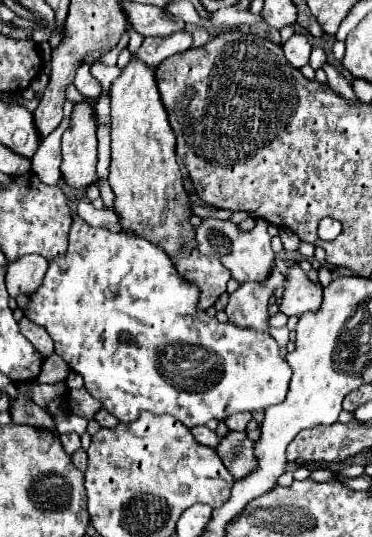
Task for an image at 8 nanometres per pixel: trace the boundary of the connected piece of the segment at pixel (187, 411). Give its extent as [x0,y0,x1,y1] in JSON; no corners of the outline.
[23,215,291,429]

